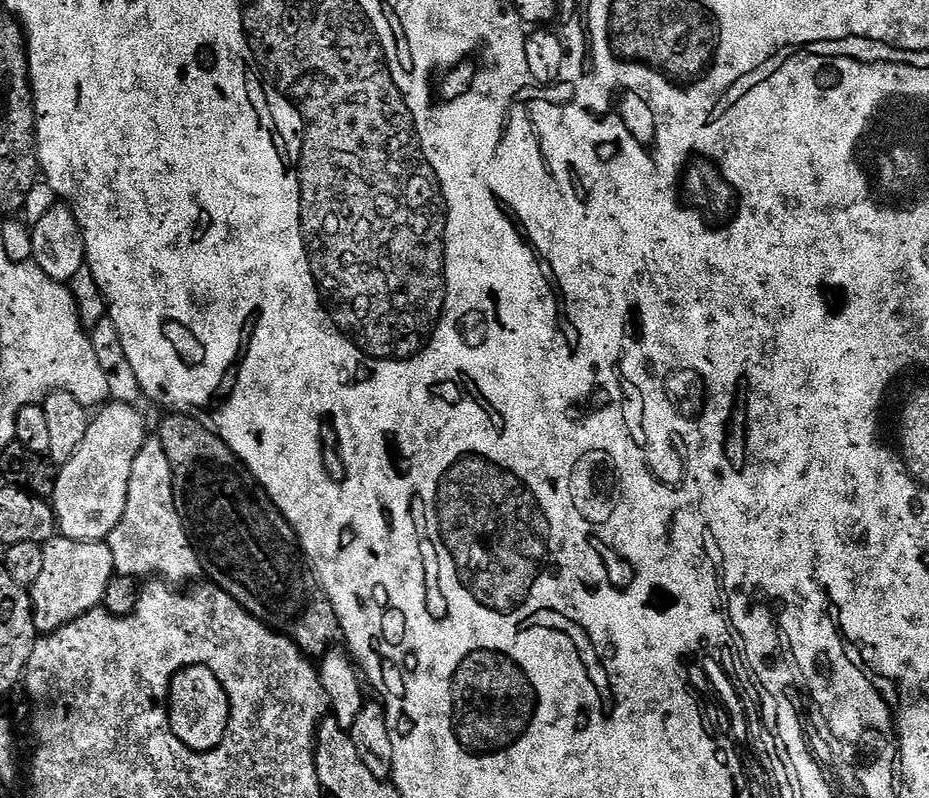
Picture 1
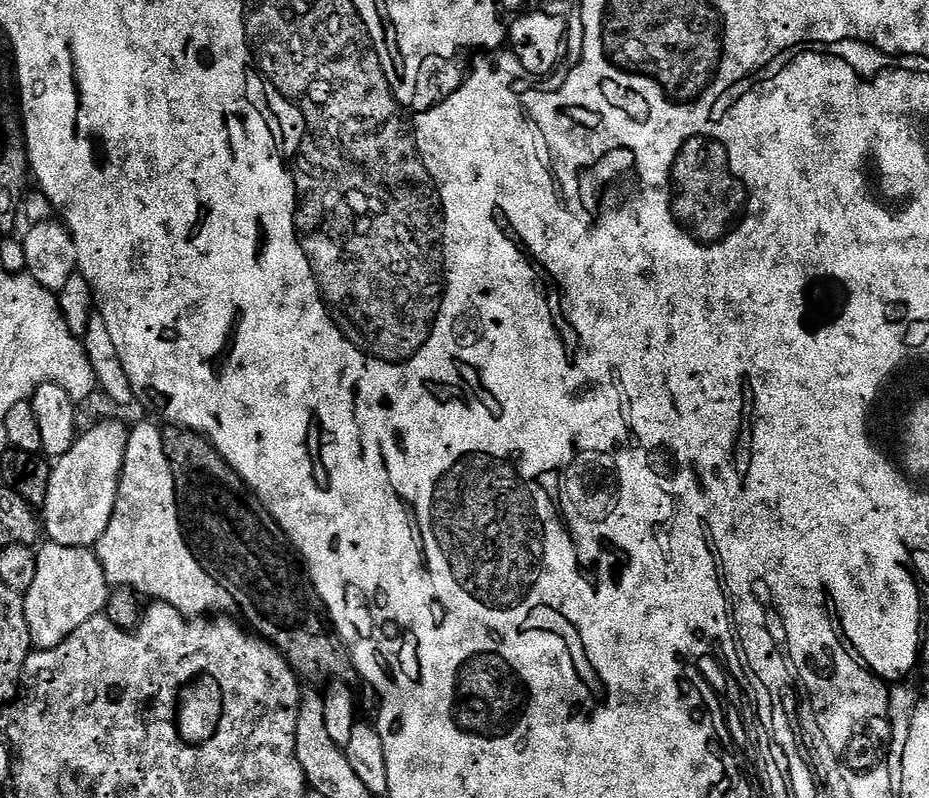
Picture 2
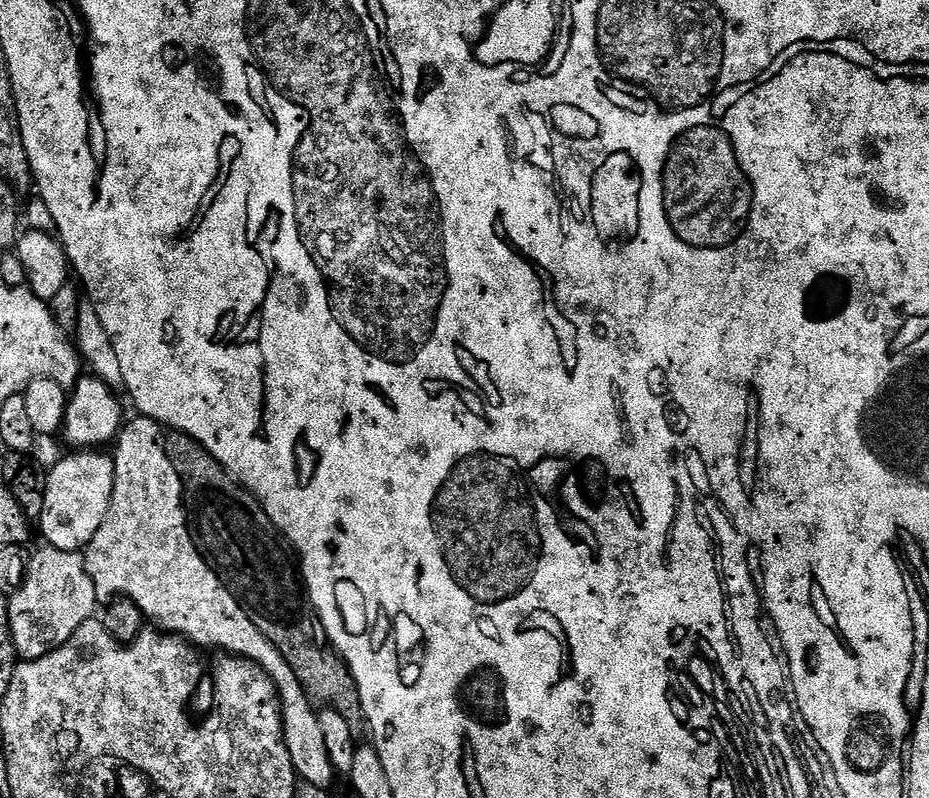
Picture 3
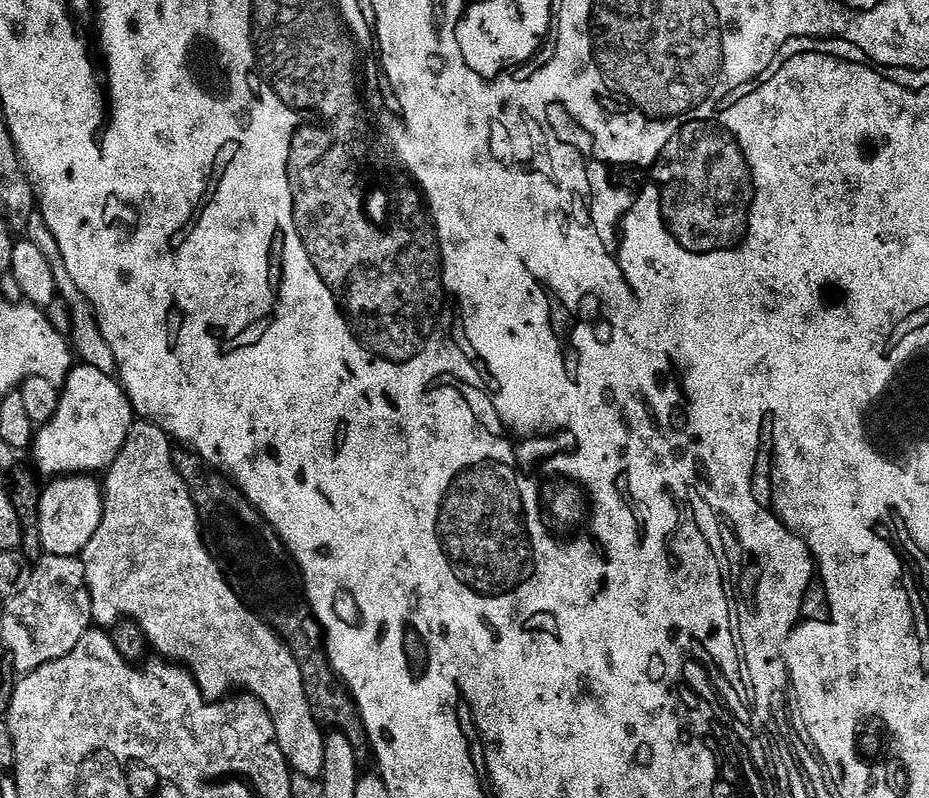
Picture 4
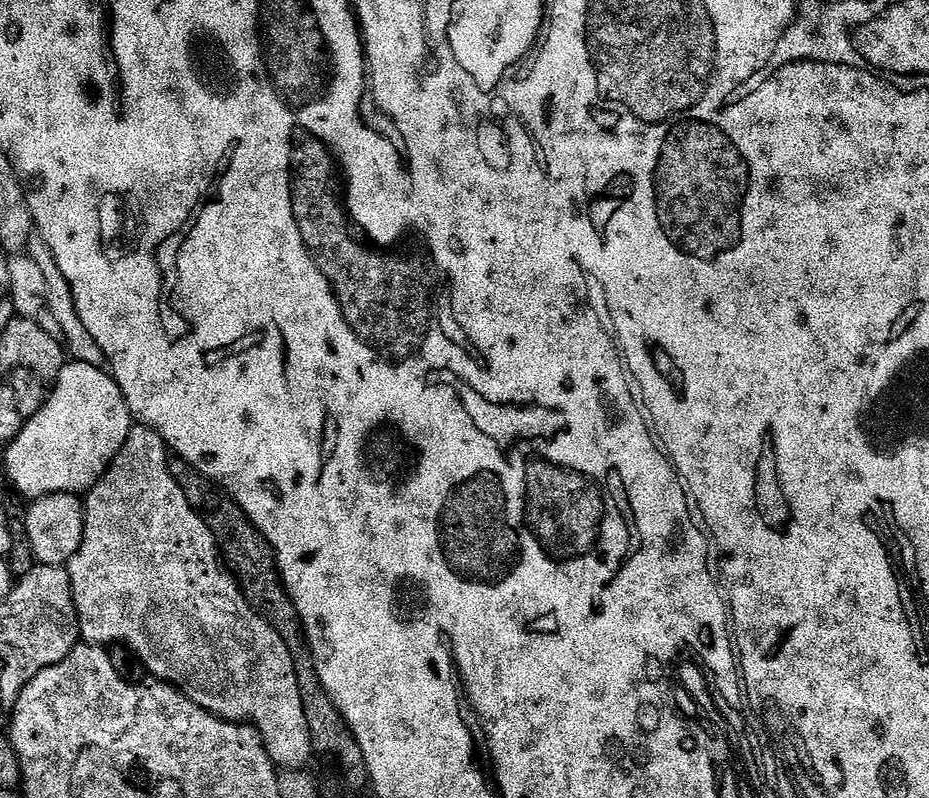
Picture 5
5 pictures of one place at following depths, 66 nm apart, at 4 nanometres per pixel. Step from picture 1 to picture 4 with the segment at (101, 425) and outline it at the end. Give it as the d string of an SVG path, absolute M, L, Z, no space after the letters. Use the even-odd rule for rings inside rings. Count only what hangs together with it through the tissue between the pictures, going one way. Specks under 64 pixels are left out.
M69 474L53 479L40 493L40 541L50 556L79 557L98 530L104 513L102 484L92 474Z

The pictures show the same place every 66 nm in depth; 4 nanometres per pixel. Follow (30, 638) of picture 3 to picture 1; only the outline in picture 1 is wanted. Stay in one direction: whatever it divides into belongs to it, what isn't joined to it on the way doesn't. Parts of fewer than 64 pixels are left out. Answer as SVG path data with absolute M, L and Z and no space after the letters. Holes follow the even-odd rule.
M55 535L47 540L42 554L42 575L38 582L30 585L32 594L32 608L35 610L34 622L36 631L40 634L57 632L62 626L77 620L82 614L86 614L91 608L99 608L103 605L106 586L116 572L114 556L110 554L107 543L99 540L71 540L62 535Z

